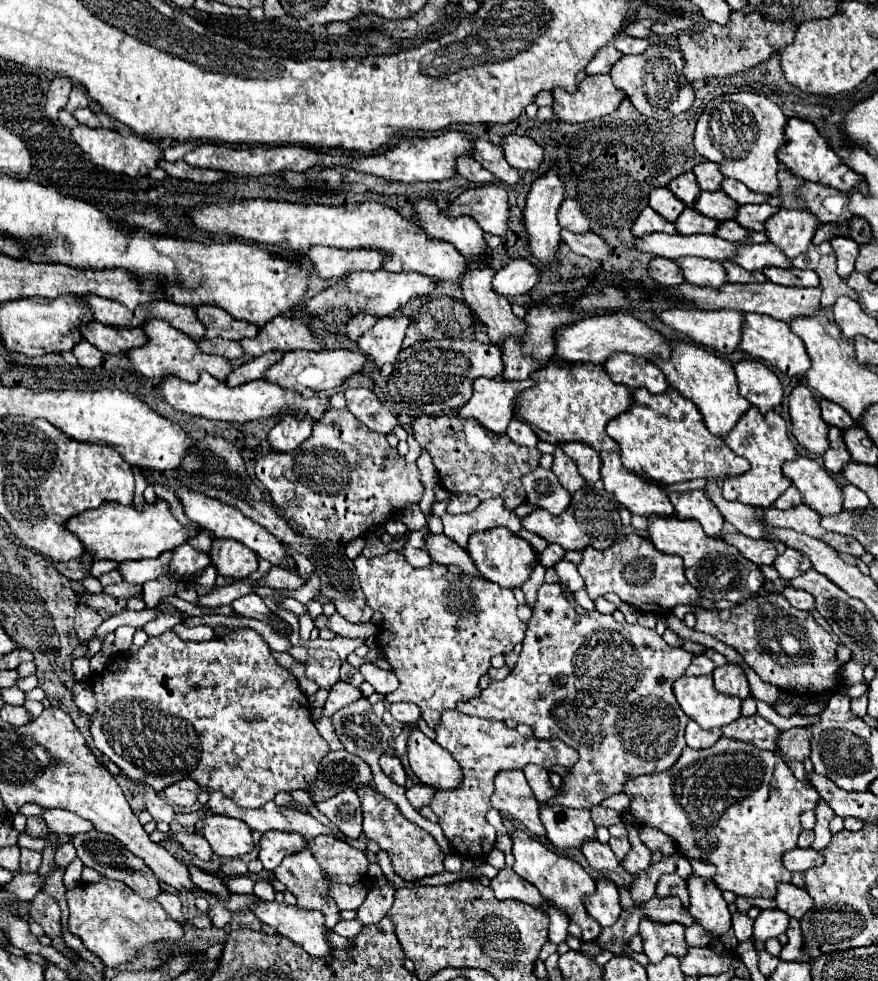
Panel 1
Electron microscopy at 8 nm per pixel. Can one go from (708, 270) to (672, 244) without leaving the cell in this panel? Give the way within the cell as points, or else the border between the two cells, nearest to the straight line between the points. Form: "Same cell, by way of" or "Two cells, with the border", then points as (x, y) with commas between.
Two cells, with the border (675, 260), (679, 259), (680, 257), (696, 256), (722, 262)

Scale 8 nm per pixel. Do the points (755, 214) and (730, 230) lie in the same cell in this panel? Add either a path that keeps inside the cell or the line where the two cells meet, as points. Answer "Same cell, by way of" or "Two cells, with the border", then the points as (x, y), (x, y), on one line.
Two cells, with the border (734, 219), (740, 225), (742, 225), (743, 228), (750, 229), (750, 231), (765, 232)

